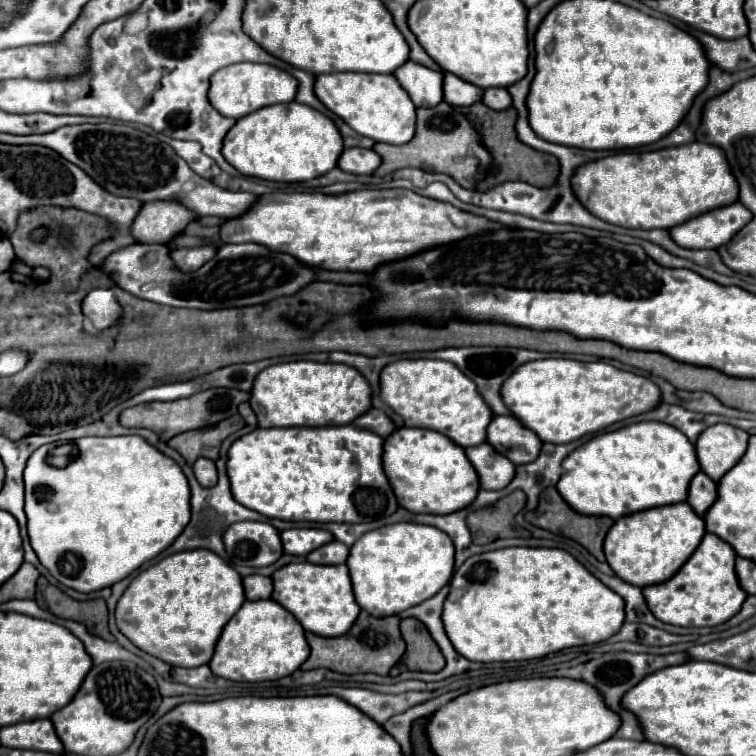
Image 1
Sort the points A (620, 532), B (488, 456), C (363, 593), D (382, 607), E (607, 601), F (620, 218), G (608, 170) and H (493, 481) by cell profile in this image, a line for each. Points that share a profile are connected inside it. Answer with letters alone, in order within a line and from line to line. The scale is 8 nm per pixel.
A
B H
C D
E
F G

